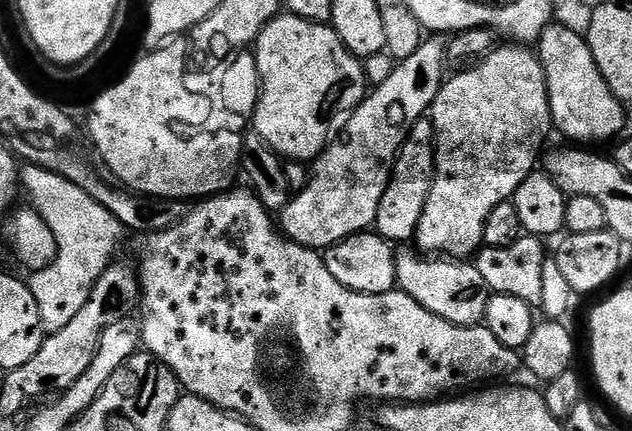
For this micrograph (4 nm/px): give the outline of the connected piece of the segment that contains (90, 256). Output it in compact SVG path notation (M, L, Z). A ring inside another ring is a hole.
M26 165L20 171L20 191L27 195L29 206L44 219L44 225L52 229L56 237L58 256L48 269L40 269L29 276L32 297L40 309L42 330L49 333L64 329L90 299L96 281L115 262L114 254L122 243L124 228L100 201L96 201L80 185L68 181L63 175L46 167Z

